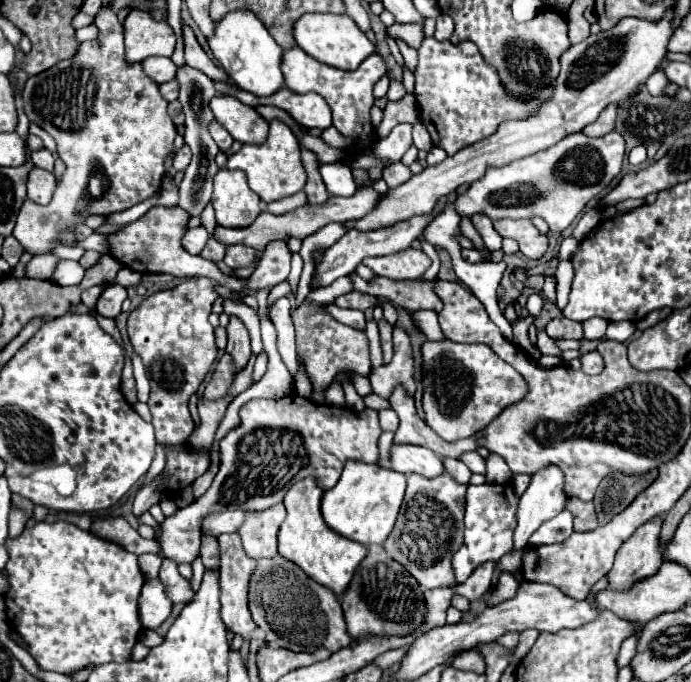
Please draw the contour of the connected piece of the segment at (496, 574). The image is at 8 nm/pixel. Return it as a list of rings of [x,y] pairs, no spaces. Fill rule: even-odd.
[[[515,551],[515,553],[505,555],[501,561],[497,561],[497,567],[495,567],[495,571],[493,571],[491,589],[493,589],[493,585],[497,585],[501,573],[509,573],[509,571],[513,571],[513,575],[517,575],[517,577],[521,575],[521,553],[523,553],[523,551]]]

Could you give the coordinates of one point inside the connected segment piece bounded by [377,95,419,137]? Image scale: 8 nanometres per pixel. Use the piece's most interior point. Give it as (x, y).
(405, 111)

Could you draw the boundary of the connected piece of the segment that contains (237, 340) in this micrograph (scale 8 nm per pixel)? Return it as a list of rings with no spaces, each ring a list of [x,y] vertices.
[[[231,317],[229,325],[227,325],[227,353],[233,357],[235,363],[235,373],[239,373],[241,369],[247,367],[249,357],[251,357],[251,347],[249,347],[249,333],[245,329],[245,325],[237,319]]]

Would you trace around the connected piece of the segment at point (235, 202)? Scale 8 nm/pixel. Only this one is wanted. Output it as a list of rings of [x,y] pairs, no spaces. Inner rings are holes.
[[[223,171],[215,175],[213,209],[221,227],[241,229],[251,225],[263,211],[261,199],[249,191],[243,171]]]

